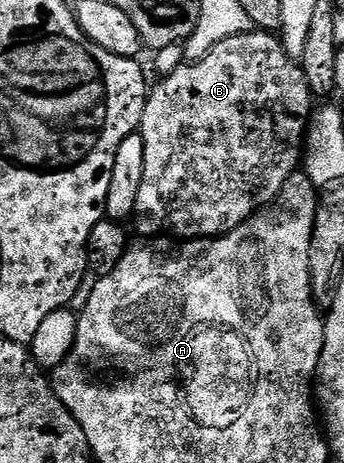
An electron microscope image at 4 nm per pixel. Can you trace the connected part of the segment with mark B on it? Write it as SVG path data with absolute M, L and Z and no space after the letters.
M250 32L215 44L210 54L198 62L186 61L160 81L150 89L143 108L139 131L143 136L143 184L139 184L132 225L137 225L139 233L149 234L145 236L221 238L242 226L258 208L270 205L283 184L298 173L305 132L315 110L307 76L301 71L300 61L285 51L276 33Z

